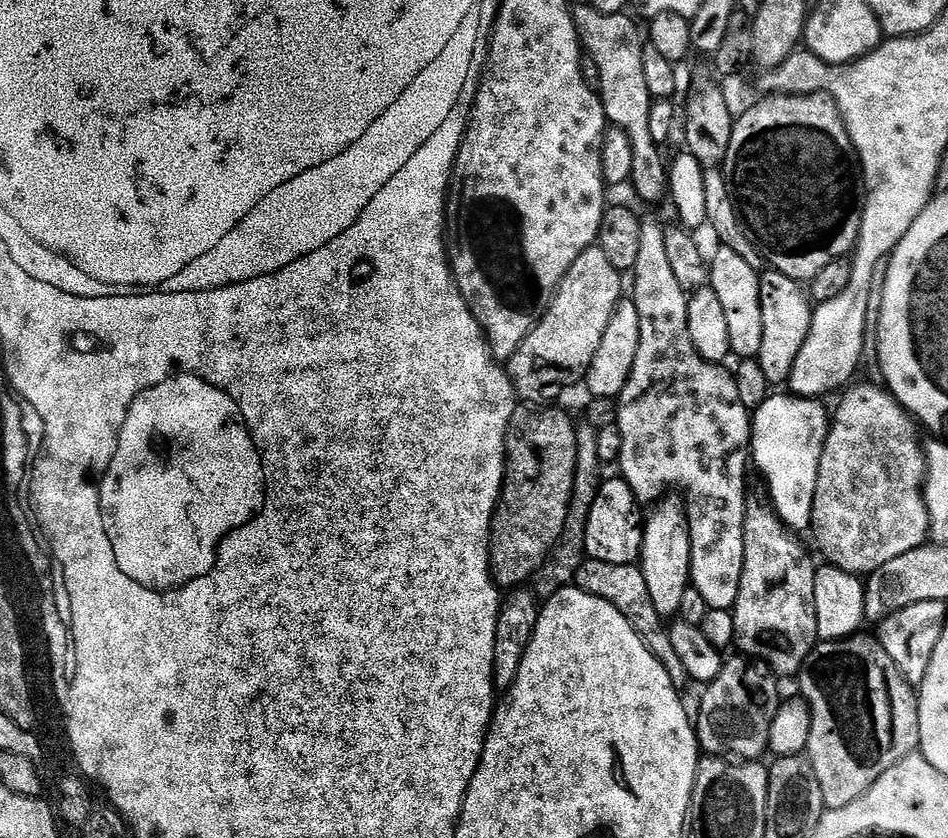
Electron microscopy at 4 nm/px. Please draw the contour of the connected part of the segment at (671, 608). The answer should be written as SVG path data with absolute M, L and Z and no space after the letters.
M679 499L667 500L660 504L665 503L653 516L647 517L644 526L644 549L638 561L638 566L644 571L646 582L654 590L654 599L665 617L674 615L679 608L686 607L688 599L694 596L692 536L688 525L688 513Z

